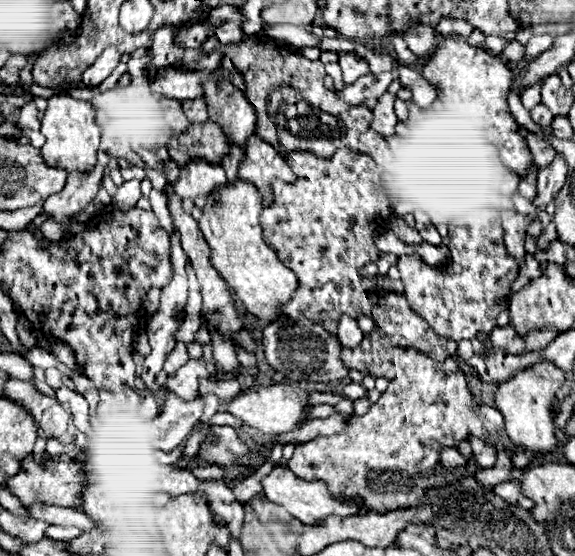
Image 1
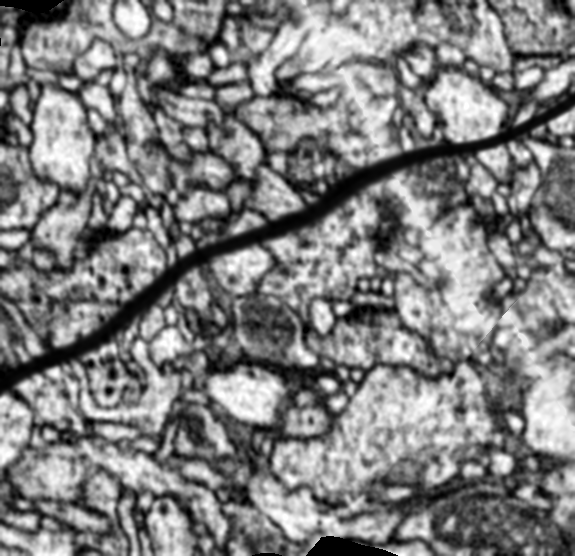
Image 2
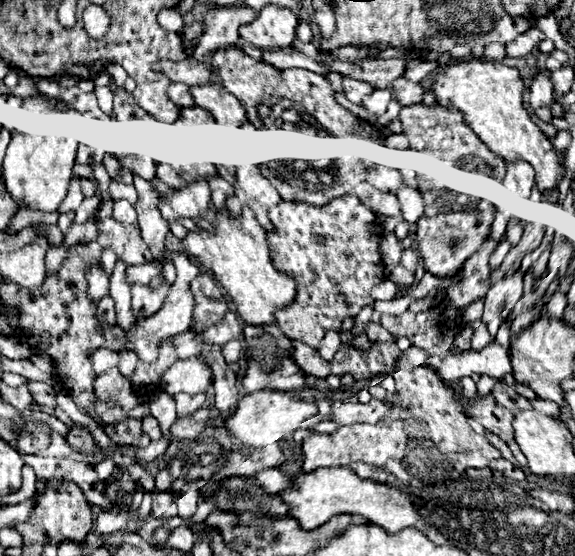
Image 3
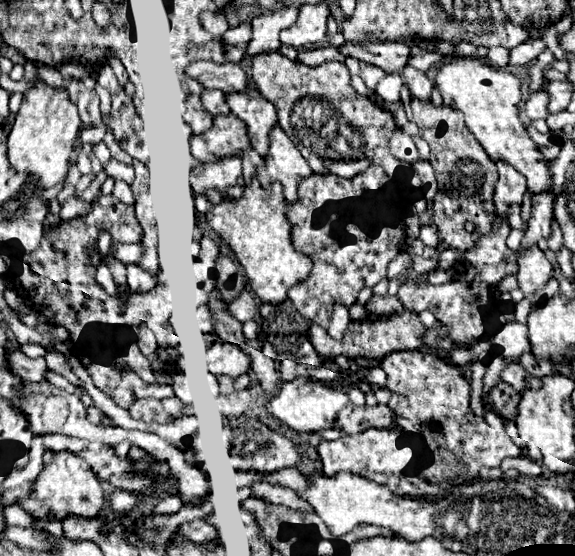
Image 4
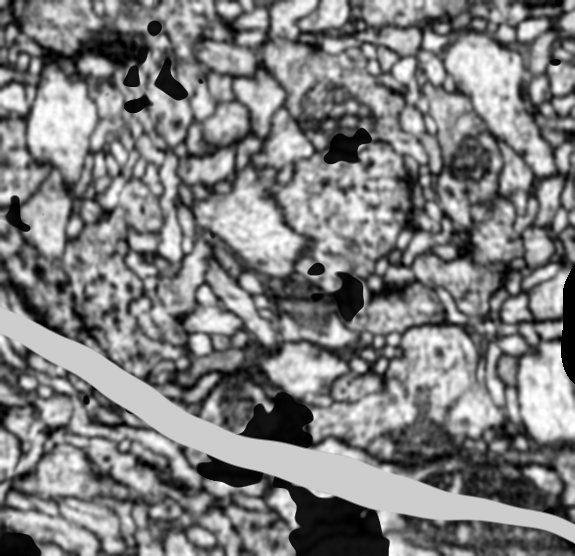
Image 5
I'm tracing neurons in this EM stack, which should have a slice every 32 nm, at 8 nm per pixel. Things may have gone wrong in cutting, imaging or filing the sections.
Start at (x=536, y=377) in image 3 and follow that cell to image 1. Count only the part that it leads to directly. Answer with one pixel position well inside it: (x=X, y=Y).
(x=551, y=301)

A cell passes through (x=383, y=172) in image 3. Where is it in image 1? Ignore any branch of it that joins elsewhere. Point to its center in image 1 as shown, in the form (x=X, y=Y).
(x=385, y=119)

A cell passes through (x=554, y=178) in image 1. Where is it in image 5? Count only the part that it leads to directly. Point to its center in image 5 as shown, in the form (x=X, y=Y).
(x=549, y=190)

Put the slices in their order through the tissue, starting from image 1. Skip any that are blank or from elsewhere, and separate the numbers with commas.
1, 2, 5, 4, 3

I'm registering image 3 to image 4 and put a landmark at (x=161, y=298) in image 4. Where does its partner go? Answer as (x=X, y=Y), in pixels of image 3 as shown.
(x=164, y=321)

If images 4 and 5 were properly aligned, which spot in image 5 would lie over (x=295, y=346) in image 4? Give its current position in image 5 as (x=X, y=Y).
(x=319, y=320)

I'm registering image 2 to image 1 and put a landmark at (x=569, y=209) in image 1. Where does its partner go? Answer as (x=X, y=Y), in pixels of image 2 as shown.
(x=546, y=210)

